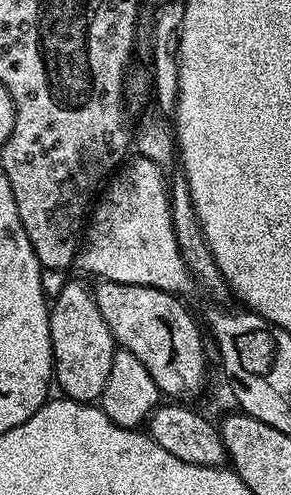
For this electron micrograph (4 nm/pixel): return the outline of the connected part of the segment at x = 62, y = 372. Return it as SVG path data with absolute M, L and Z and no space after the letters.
M69 283L58 293L54 303L52 300L49 336L53 346L53 374L56 386L57 383L61 386L60 394L77 403L92 404L100 400L103 385L107 385L107 373L111 373L115 340L88 286Z

